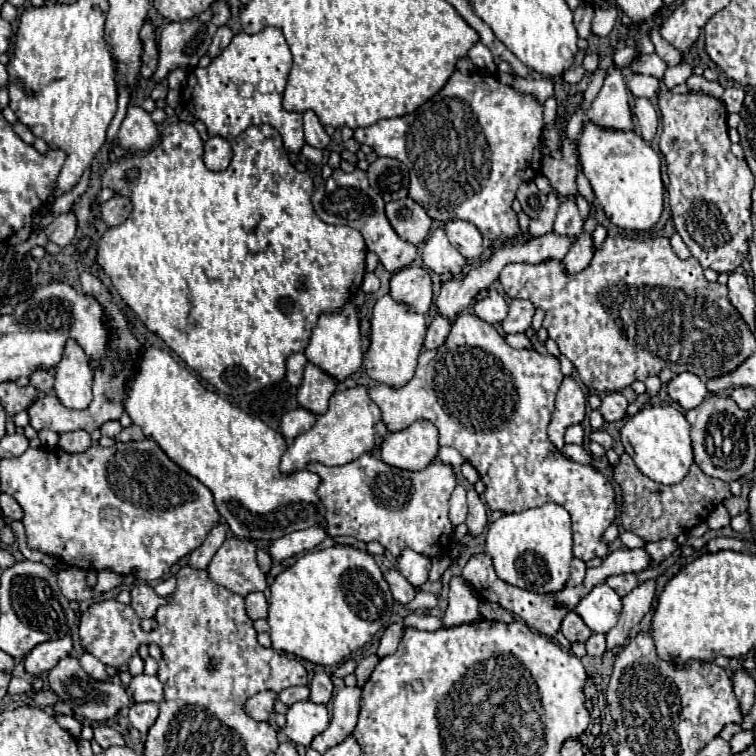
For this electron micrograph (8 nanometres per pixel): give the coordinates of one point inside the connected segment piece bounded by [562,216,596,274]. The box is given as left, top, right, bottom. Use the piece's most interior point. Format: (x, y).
(579, 256)

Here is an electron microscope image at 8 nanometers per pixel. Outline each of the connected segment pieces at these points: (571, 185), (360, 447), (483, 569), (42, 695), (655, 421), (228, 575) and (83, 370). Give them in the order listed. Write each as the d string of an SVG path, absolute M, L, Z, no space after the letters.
M568 138L562 140L562 160L554 160L552 156L544 156L542 160L542 174L548 176L552 188L566 198L574 198L578 208L580 208L580 216L582 220L586 220L592 210L590 204L578 194L576 190L576 172L578 172L578 156L576 156L576 144L570 142Z
M354 386L342 392L334 392L334 396L330 398L328 412L318 416L314 428L296 436L296 440L288 446L280 464L282 472L290 474L296 470L302 470L306 468L308 462L320 462L326 466L342 466L352 462L354 458L374 448L374 442L376 442L374 426L380 420L382 420L382 412L370 400L366 386Z
M476 554L476 556L472 556L472 558L468 560L468 564L464 566L462 576L464 576L464 580L468 580L468 582L472 584L474 592L478 594L478 598L500 604L502 608L510 610L516 618L524 620L530 628L538 630L538 632L544 634L544 636L554 638L556 632L560 630L562 618L570 612L568 608L558 608L552 594L536 594L536 592L528 592L528 590L522 590L522 588L516 588L516 586L510 586L510 584L502 582L502 580L496 576L496 572L494 572L494 566L492 566L492 560L490 560L488 554Z
M42 690L42 692L36 692L34 694L34 704L36 706L42 706L42 708L48 708L48 706L54 706L56 702L60 702L60 698L58 698L58 694L54 694L52 690Z
M650 404L644 406L636 416L624 420L622 428L624 450L632 456L640 472L660 484L678 484L688 474L694 462L690 446L690 424L686 416L672 404Z
M226 538L212 556L207 572L216 584L222 584L236 594L242 592L242 596L268 586L266 574L256 564L256 546L250 540Z
M68 340L64 356L54 368L54 392L66 408L84 410L92 402L92 368L78 342Z

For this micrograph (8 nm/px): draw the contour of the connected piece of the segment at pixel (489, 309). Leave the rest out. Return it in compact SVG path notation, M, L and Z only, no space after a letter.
M490 290L486 300L476 302L474 314L488 324L500 324L508 316L508 304L496 290Z

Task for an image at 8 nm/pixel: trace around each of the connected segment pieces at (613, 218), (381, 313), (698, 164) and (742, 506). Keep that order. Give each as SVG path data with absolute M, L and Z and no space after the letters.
M588 122L582 128L580 140L578 140L578 156L582 164L582 172L592 184L592 190L596 194L596 202L604 208L604 214L608 220L622 228L622 230L650 230L662 214L664 208L664 184L660 176L660 156L650 148L648 142L642 140L636 132L616 132L616 130L604 130L592 122Z
M382 296L374 306L370 348L364 354L364 366L372 380L388 386L404 386L414 376L416 358L422 350L426 336L426 318L424 314L408 310L406 304L394 300L392 296Z
M670 90L658 92L658 108L662 116L660 152L668 164L668 194L676 232L704 268L732 272L746 260L752 238L750 192L754 176L744 174L746 162L730 152L726 108L720 98L702 92L672 94Z
M730 496L730 498L724 502L724 506L728 508L730 516L738 516L738 514L744 514L744 512L746 512L748 502L746 502L742 496Z

